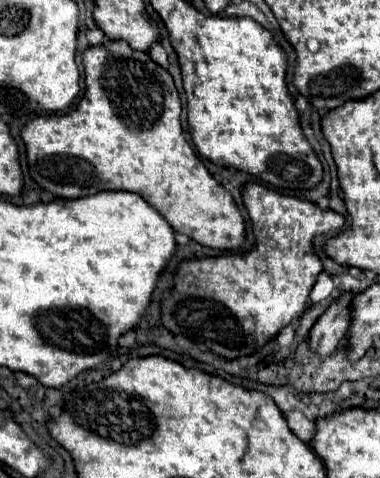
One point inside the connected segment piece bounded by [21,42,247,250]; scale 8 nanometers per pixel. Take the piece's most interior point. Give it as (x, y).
(126, 134)

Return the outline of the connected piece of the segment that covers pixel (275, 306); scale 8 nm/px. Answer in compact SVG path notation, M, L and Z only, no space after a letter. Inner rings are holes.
M259 182L245 186L243 202L255 228L257 250L183 262L177 286L163 296L161 308L165 328L205 344L223 358L253 354L307 312L311 290L323 272L323 262L313 250L313 238L345 224L345 218L333 210L321 210L307 200L287 198Z

